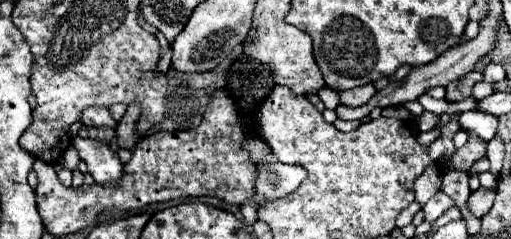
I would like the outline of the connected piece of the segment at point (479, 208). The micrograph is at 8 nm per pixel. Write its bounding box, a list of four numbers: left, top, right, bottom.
[467,188,495,218]

